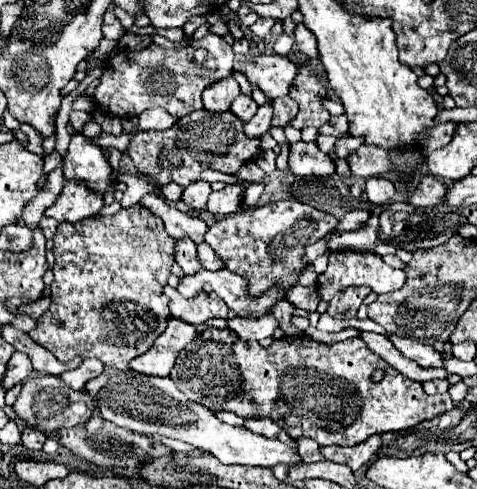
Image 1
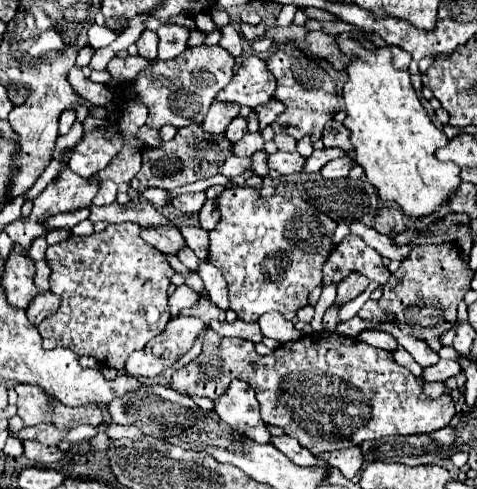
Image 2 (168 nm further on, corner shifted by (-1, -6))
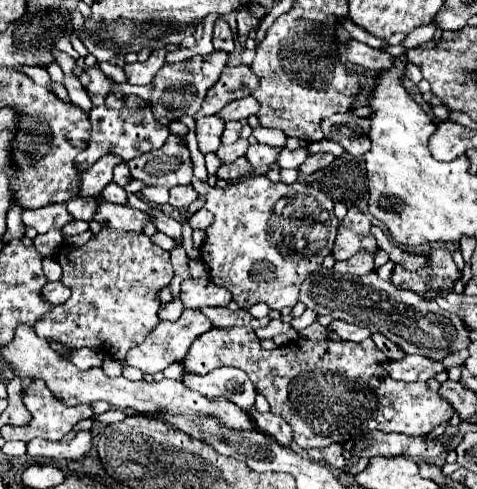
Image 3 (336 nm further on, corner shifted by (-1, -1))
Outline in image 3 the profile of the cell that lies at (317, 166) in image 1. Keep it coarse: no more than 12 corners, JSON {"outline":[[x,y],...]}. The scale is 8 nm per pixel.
{"outline":[[251,144],[245,158],[253,168],[275,164],[281,148]]}

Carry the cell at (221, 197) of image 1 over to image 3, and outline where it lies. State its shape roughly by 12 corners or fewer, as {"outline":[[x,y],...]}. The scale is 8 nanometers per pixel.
{"outline":[[205,208],[189,218],[193,230],[205,230],[213,222],[213,214]]}

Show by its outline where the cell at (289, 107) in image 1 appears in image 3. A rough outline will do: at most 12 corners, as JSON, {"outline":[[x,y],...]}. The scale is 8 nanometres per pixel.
{"outline":[[253,96],[229,102],[217,116],[223,122],[245,120],[259,112]]}

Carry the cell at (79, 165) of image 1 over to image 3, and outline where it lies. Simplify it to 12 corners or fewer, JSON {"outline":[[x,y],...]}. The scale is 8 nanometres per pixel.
{"outline":[[111,182],[103,194],[107,202],[127,204],[127,192]]}

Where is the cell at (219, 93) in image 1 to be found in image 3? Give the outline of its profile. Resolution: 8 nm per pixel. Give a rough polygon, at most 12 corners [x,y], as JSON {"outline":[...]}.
{"outline":[[217,116],[197,122],[195,134],[203,154],[221,144],[225,122]]}

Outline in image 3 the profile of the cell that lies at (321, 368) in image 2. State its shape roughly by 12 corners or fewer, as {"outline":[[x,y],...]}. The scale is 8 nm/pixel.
{"outline":[[201,334],[185,368],[235,366],[301,448],[425,436],[455,410],[363,342]]}

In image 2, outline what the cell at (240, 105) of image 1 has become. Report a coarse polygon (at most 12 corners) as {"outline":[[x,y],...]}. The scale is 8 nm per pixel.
{"outline":[[237,115],[231,121],[227,139],[237,143],[247,133],[247,117]]}

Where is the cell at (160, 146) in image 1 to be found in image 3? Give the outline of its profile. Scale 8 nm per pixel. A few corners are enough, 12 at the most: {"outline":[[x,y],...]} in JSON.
{"outline":[[169,136],[163,148],[133,158],[131,176],[173,188],[193,178],[189,150]]}

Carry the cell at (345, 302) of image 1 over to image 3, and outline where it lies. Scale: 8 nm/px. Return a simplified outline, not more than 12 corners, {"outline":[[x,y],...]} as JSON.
{"outline":[[369,250],[349,260],[335,262],[335,272],[369,274],[373,270],[373,258]]}

